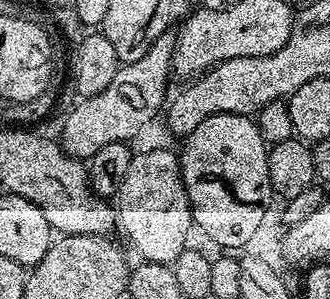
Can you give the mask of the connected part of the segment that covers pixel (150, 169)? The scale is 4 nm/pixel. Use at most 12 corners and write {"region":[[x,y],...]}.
{"region":[[135,153],[116,222],[173,264],[195,229],[179,155]]}

